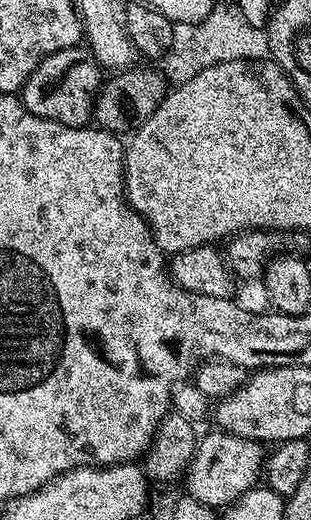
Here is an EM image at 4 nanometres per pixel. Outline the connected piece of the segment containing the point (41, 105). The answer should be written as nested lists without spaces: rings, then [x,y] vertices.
[[[78,44],[43,58],[19,91],[21,103],[31,113],[64,126],[90,125],[93,102],[103,83],[103,67],[92,50]]]

